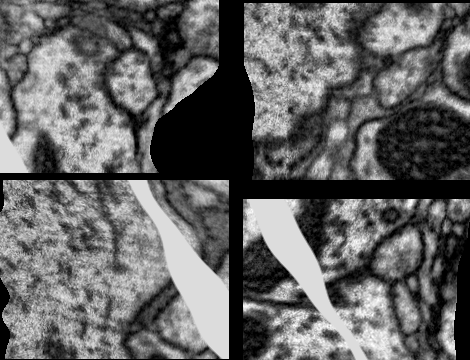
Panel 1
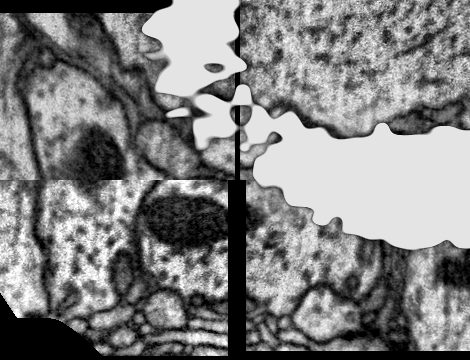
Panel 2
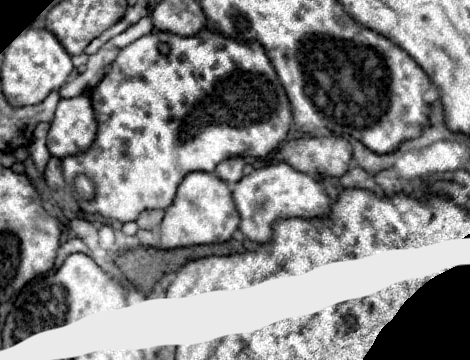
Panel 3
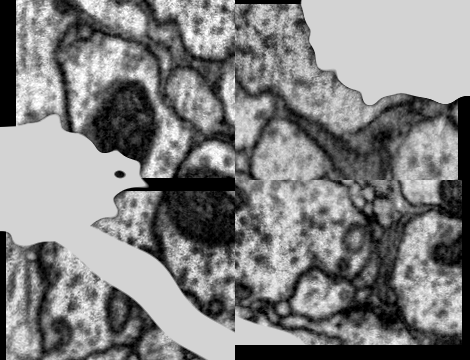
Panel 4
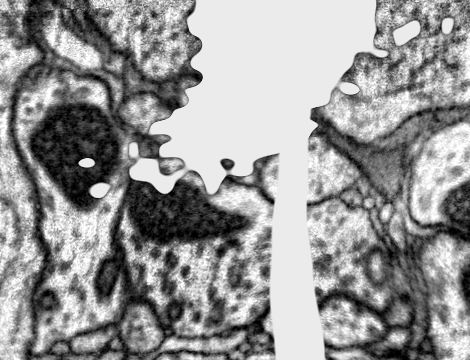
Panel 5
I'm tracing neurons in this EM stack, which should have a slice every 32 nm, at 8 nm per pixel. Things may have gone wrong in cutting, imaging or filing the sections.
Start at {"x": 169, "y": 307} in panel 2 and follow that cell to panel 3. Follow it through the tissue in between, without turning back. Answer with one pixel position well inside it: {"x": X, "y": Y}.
{"x": 179, "y": 14}

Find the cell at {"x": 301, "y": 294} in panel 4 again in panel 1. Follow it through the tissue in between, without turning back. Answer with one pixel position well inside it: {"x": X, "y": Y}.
{"x": 129, "y": 77}

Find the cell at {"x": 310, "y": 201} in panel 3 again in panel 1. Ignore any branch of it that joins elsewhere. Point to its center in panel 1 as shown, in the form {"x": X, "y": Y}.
{"x": 413, "y": 17}

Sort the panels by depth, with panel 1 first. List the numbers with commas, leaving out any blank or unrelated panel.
1, 3, 5, 4, 2

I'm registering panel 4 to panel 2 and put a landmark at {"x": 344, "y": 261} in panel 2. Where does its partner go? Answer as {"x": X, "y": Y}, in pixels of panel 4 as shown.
{"x": 331, "y": 248}

